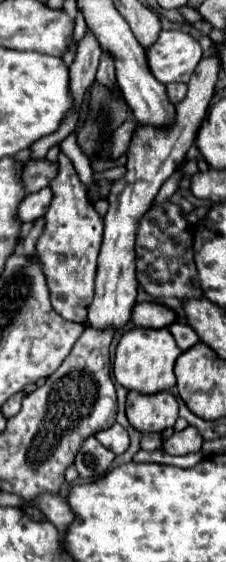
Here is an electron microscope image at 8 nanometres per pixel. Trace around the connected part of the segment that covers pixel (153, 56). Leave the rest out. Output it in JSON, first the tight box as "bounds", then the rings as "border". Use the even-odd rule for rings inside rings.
{"bounds":[147,30,201,84],"border":[[[163,30],[159,40],[147,50],[149,68],[161,84],[189,82],[201,56],[201,44],[181,30]]]}

